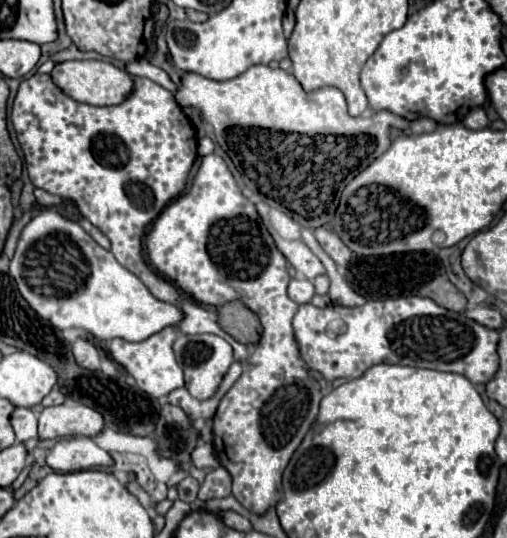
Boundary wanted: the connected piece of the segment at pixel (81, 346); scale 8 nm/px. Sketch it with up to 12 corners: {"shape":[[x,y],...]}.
{"shape":[[78,338],[72,346],[76,364],[100,370],[100,356],[92,342]]}

